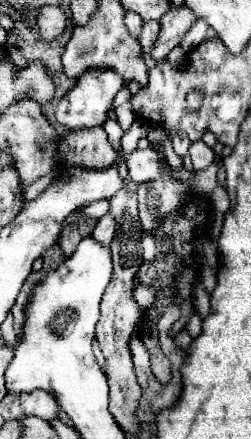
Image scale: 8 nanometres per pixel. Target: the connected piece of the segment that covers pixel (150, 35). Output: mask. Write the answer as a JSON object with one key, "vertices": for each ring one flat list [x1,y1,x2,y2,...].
{"vertices":[[148,20,148,22,142,24,142,32,140,32,140,36,138,36,138,42,140,42,140,46,142,46,144,62,148,70,157,64,151,57,150,50,152,50,152,46,154,46,154,40,156,40,156,36,158,36,158,30,160,30,160,24,158,24,156,20]]}

